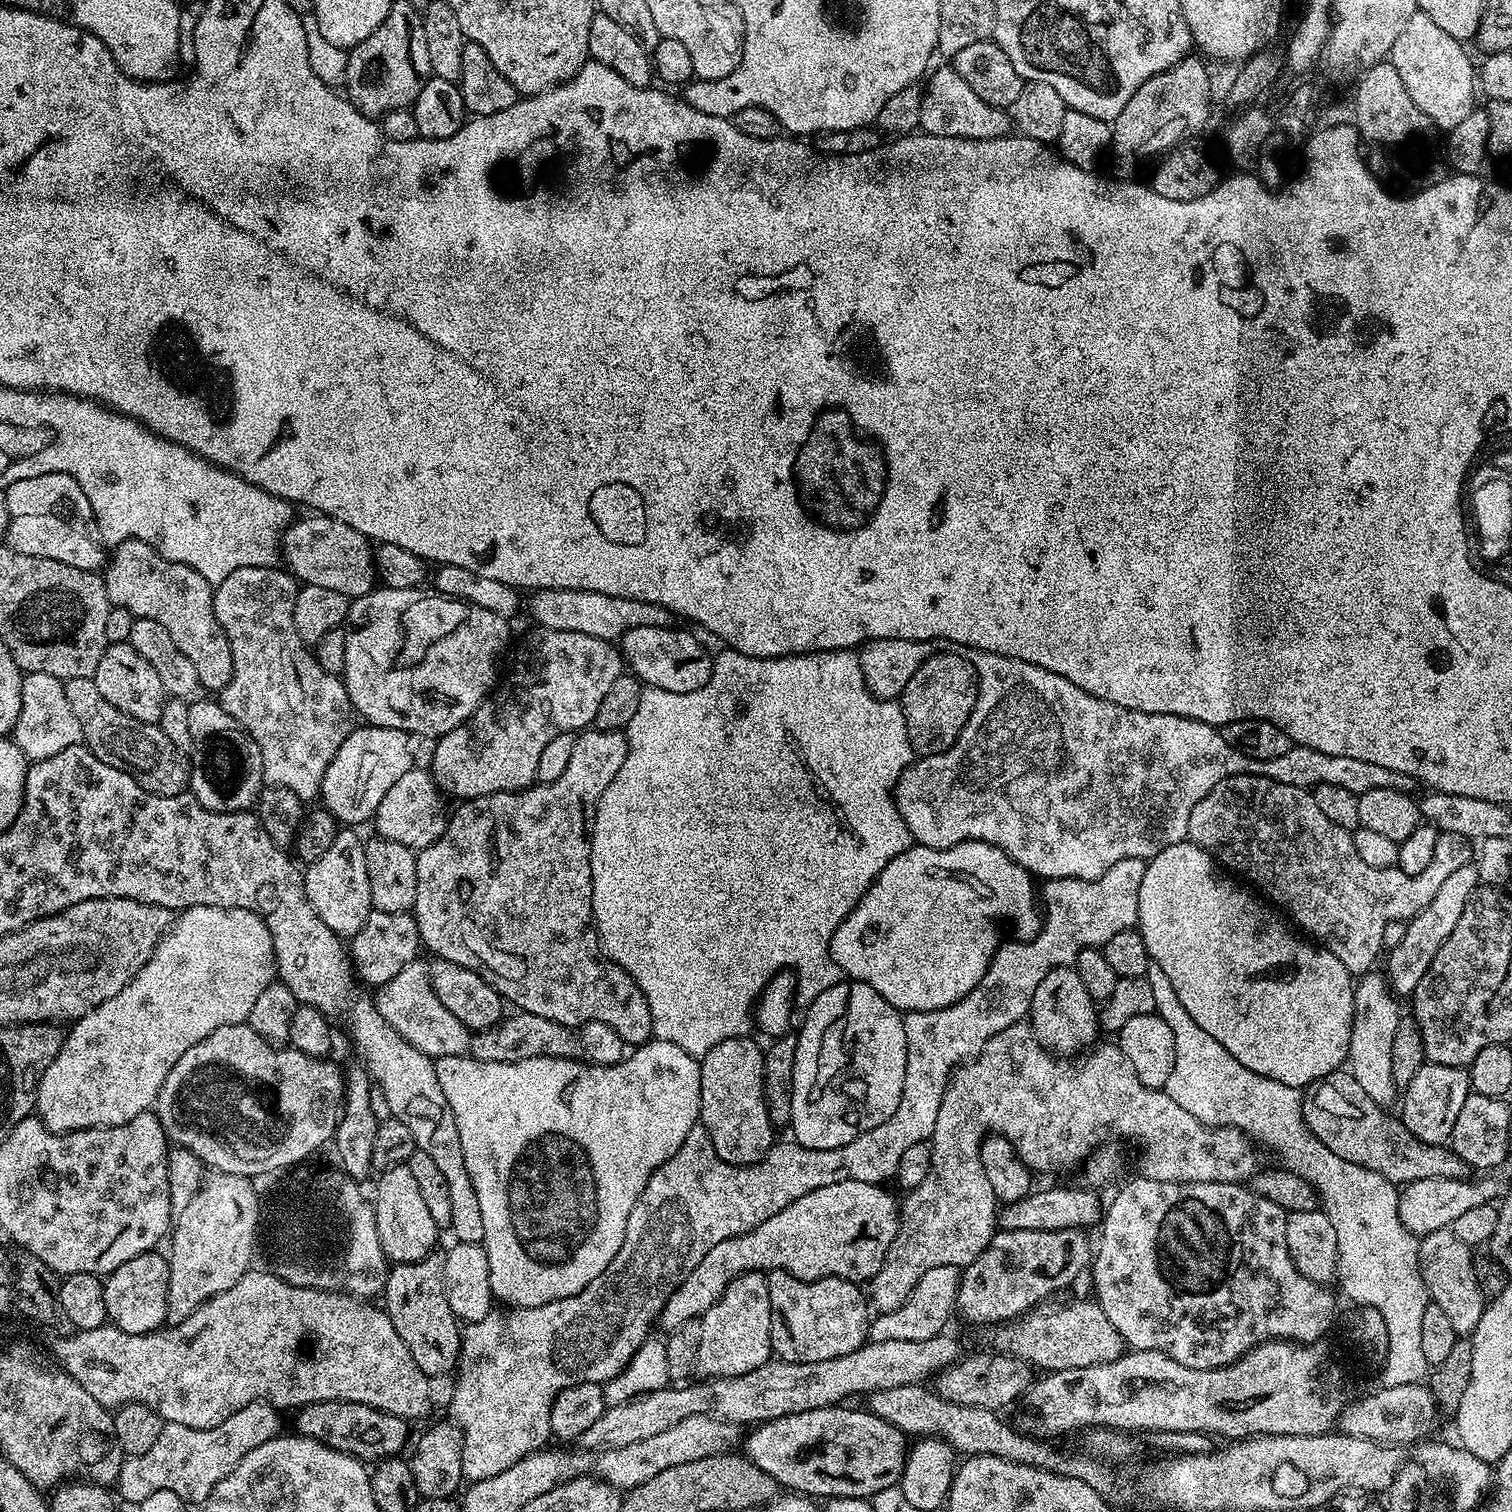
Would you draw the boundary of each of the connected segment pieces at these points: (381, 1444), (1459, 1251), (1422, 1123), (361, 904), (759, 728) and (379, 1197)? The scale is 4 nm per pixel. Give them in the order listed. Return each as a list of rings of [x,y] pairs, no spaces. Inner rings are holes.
[[[323,1400],[304,1405],[295,1416],[295,1435],[317,1440],[334,1450],[356,1456],[365,1462],[375,1462],[384,1459],[385,1456],[395,1456],[403,1453],[404,1447],[405,1449],[409,1447],[410,1424],[407,1419],[375,1409],[374,1406],[363,1405],[362,1402]]]
[[[1443,1228],[1420,1240],[1420,1269],[1422,1278],[1428,1287],[1428,1298],[1448,1315],[1449,1321],[1454,1325],[1457,1337],[1471,1337],[1472,1331],[1478,1326],[1478,1318],[1482,1318],[1486,1297],[1484,1291],[1478,1286],[1478,1278],[1474,1274],[1473,1249],[1466,1242],[1456,1238],[1451,1228]]]
[[[1426,1062],[1418,1070],[1418,1074],[1414,1074],[1407,1088],[1403,1089],[1404,1125],[1410,1130],[1410,1134],[1414,1134],[1414,1138],[1422,1142],[1447,1145],[1452,1138],[1454,1122],[1458,1119],[1458,1113],[1461,1112],[1469,1094],[1470,1085],[1465,1069]]]
[[[344,826],[337,831],[330,850],[322,854],[312,864],[307,865],[303,873],[306,898],[310,898],[310,906],[314,906],[314,914],[334,930],[341,938],[351,938],[362,930],[362,922],[373,912],[370,898],[370,878],[366,874],[366,854],[364,840],[359,831]]]
[[[727,646],[721,647],[720,653],[715,653],[712,662],[710,682],[698,690],[690,690],[690,694],[674,694],[661,688],[645,687],[638,698],[638,710],[634,710],[634,718],[630,718],[626,729],[628,738],[628,753],[618,770],[614,774],[614,782],[602,790],[600,801],[596,803],[596,811],[590,825],[590,870],[592,871],[592,922],[596,925],[596,937],[600,939],[600,948],[604,951],[612,963],[622,966],[630,978],[646,994],[646,1006],[650,1006],[650,1022],[652,1034],[655,1039],[674,1042],[674,1046],[682,1046],[682,1050],[688,1056],[703,1058],[718,1042],[726,1042],[726,1038],[738,1038],[748,1036],[754,1028],[754,1009],[756,1001],[760,998],[760,992],[770,983],[777,972],[791,970],[798,981],[798,1000],[801,1005],[807,1006],[822,994],[822,990],[830,990],[830,986],[840,983],[842,973],[840,968],[832,961],[830,954],[830,942],[834,938],[834,930],[854,910],[856,903],[864,897],[866,890],[878,878],[880,871],[898,854],[913,847],[914,841],[906,822],[902,822],[902,814],[898,814],[898,806],[894,795],[894,786],[904,771],[912,765],[914,753],[912,743],[906,730],[906,718],[902,714],[899,703],[896,700],[878,700],[866,686],[860,669],[860,657],[855,651],[847,648],[839,648],[833,652],[801,652],[791,656],[775,656],[774,658],[754,658],[742,654],[738,650]]]
[[[399,1164],[379,1173],[375,1180],[376,1200],[373,1199],[371,1205],[374,1210],[374,1222],[378,1226],[378,1242],[385,1257],[392,1264],[418,1262],[426,1258],[426,1254],[430,1254],[437,1247],[436,1239],[442,1236],[442,1230],[427,1209],[414,1174],[410,1174],[407,1164]]]

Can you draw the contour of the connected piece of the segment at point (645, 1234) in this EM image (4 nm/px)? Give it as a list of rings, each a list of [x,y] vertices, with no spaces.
[[[1122,858],[1122,862],[1114,862],[1114,866],[1110,866],[1110,870],[1106,870],[1106,874],[1102,874],[1097,880],[1079,880],[1078,878],[1044,880],[1042,908],[1046,915],[1040,925],[1040,932],[1033,940],[1001,944],[1000,949],[992,955],[987,974],[980,979],[978,986],[974,990],[970,990],[970,994],[966,994],[966,998],[962,998],[957,1004],[951,1004],[942,1010],[903,1013],[904,1025],[906,1026],[906,1082],[902,1086],[902,1102],[898,1102],[898,1110],[894,1110],[894,1114],[890,1114],[890,1118],[886,1118],[886,1122],[882,1122],[882,1126],[874,1126],[874,1130],[866,1130],[866,1134],[858,1134],[858,1138],[854,1138],[854,1142],[850,1142],[846,1146],[834,1146],[834,1150],[810,1150],[795,1142],[787,1142],[788,1144],[776,1142],[773,1143],[772,1149],[756,1164],[731,1164],[730,1162],[722,1162],[722,1158],[718,1158],[718,1154],[710,1142],[710,1134],[704,1129],[703,1124],[697,1122],[690,1130],[690,1134],[686,1134],[682,1146],[678,1146],[675,1154],[665,1164],[653,1170],[650,1182],[646,1182],[646,1190],[642,1190],[638,1202],[634,1202],[634,1210],[630,1210],[630,1218],[626,1222],[626,1238],[622,1238],[622,1250],[618,1250],[618,1254],[614,1254],[614,1262],[610,1262],[610,1266],[606,1266],[606,1270],[602,1270],[602,1274],[598,1274],[598,1278],[594,1278],[594,1282],[590,1282],[590,1286],[586,1286],[586,1290],[582,1290],[570,1298],[546,1302],[546,1306],[534,1306],[533,1308],[500,1306],[486,1313],[481,1320],[465,1323],[460,1338],[460,1363],[458,1365],[460,1381],[457,1382],[456,1389],[452,1392],[453,1417],[451,1416],[462,1434],[464,1480],[471,1482],[494,1478],[494,1474],[502,1474],[502,1470],[510,1470],[510,1466],[514,1466],[514,1462],[518,1462],[523,1456],[543,1449],[552,1436],[550,1410],[554,1398],[559,1392],[575,1384],[604,1386],[623,1371],[624,1367],[634,1358],[635,1352],[643,1346],[645,1340],[649,1339],[651,1332],[648,1331],[651,1330],[652,1324],[654,1328],[654,1321],[659,1317],[664,1303],[670,1298],[670,1294],[674,1294],[674,1290],[687,1278],[690,1270],[694,1270],[694,1266],[698,1266],[698,1262],[702,1262],[702,1258],[706,1258],[707,1252],[712,1247],[718,1246],[718,1242],[754,1230],[754,1226],[762,1226],[762,1222],[766,1222],[766,1218],[774,1218],[774,1214],[778,1214],[778,1210],[786,1210],[786,1206],[790,1206],[790,1202],[798,1202],[798,1198],[802,1198],[802,1194],[810,1194],[810,1190],[822,1190],[822,1186],[834,1186],[834,1182],[846,1182],[847,1180],[870,1182],[871,1184],[884,1184],[888,1180],[891,1181],[898,1170],[898,1161],[901,1160],[902,1153],[908,1147],[914,1146],[914,1142],[931,1141],[934,1122],[938,1122],[938,1110],[942,1106],[942,1098],[948,1088],[948,1081],[954,1075],[954,1070],[982,1051],[986,1042],[990,1042],[990,1038],[994,1038],[994,1034],[1021,1023],[1031,1013],[1034,990],[1038,986],[1038,982],[1042,982],[1042,978],[1046,978],[1046,974],[1050,974],[1050,970],[1075,965],[1078,954],[1082,950],[1100,948],[1106,942],[1110,942],[1110,938],[1114,938],[1114,934],[1127,928],[1137,927],[1138,889],[1142,887],[1142,874],[1146,874],[1145,861],[1138,858]]]

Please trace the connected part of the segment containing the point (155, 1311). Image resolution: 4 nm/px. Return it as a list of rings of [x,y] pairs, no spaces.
[[[159,1251],[143,1252],[130,1262],[122,1262],[118,1270],[107,1273],[104,1280],[108,1320],[130,1334],[154,1332],[167,1321],[166,1290],[170,1286],[167,1259]]]

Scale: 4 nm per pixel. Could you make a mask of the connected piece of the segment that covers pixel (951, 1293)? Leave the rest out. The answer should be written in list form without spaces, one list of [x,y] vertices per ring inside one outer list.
[[[943,1264],[926,1270],[914,1286],[910,1298],[898,1306],[898,1310],[881,1312],[871,1321],[870,1336],[872,1340],[893,1340],[894,1342],[922,1342],[934,1338],[945,1331],[948,1319],[954,1316],[956,1296],[960,1285],[961,1269]]]

